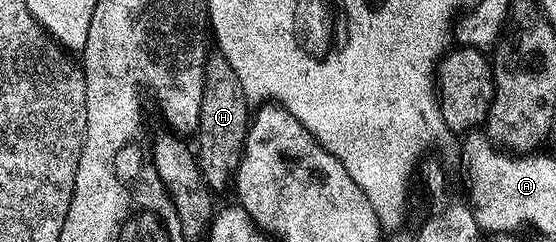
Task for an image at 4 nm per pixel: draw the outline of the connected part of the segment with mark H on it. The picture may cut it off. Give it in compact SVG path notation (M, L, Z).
M217 51L207 52L204 63L204 92L201 96L200 119L195 132L198 141L196 156L204 182L211 190L222 188L233 176L241 160L242 148L245 145L246 133L250 122L249 102L243 96L236 79L236 71L232 71L232 63L224 59Z

